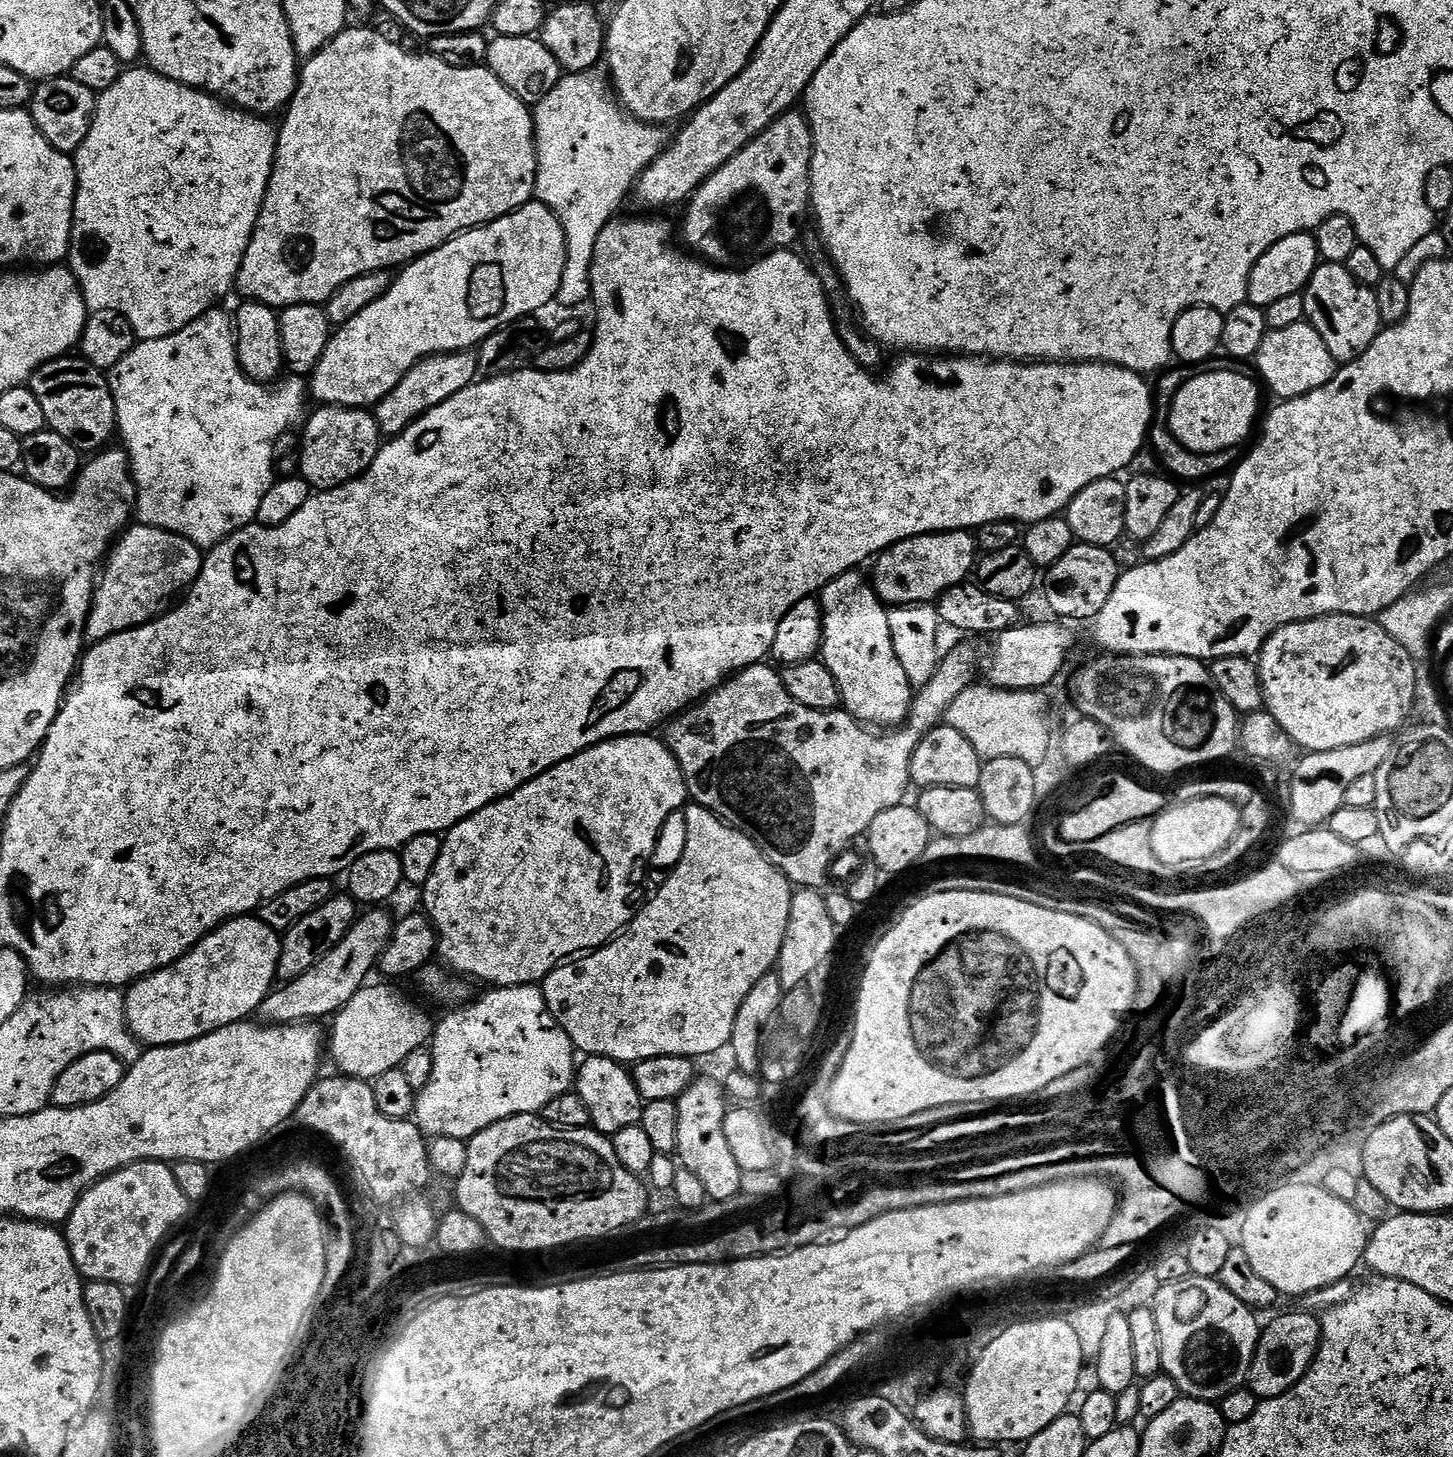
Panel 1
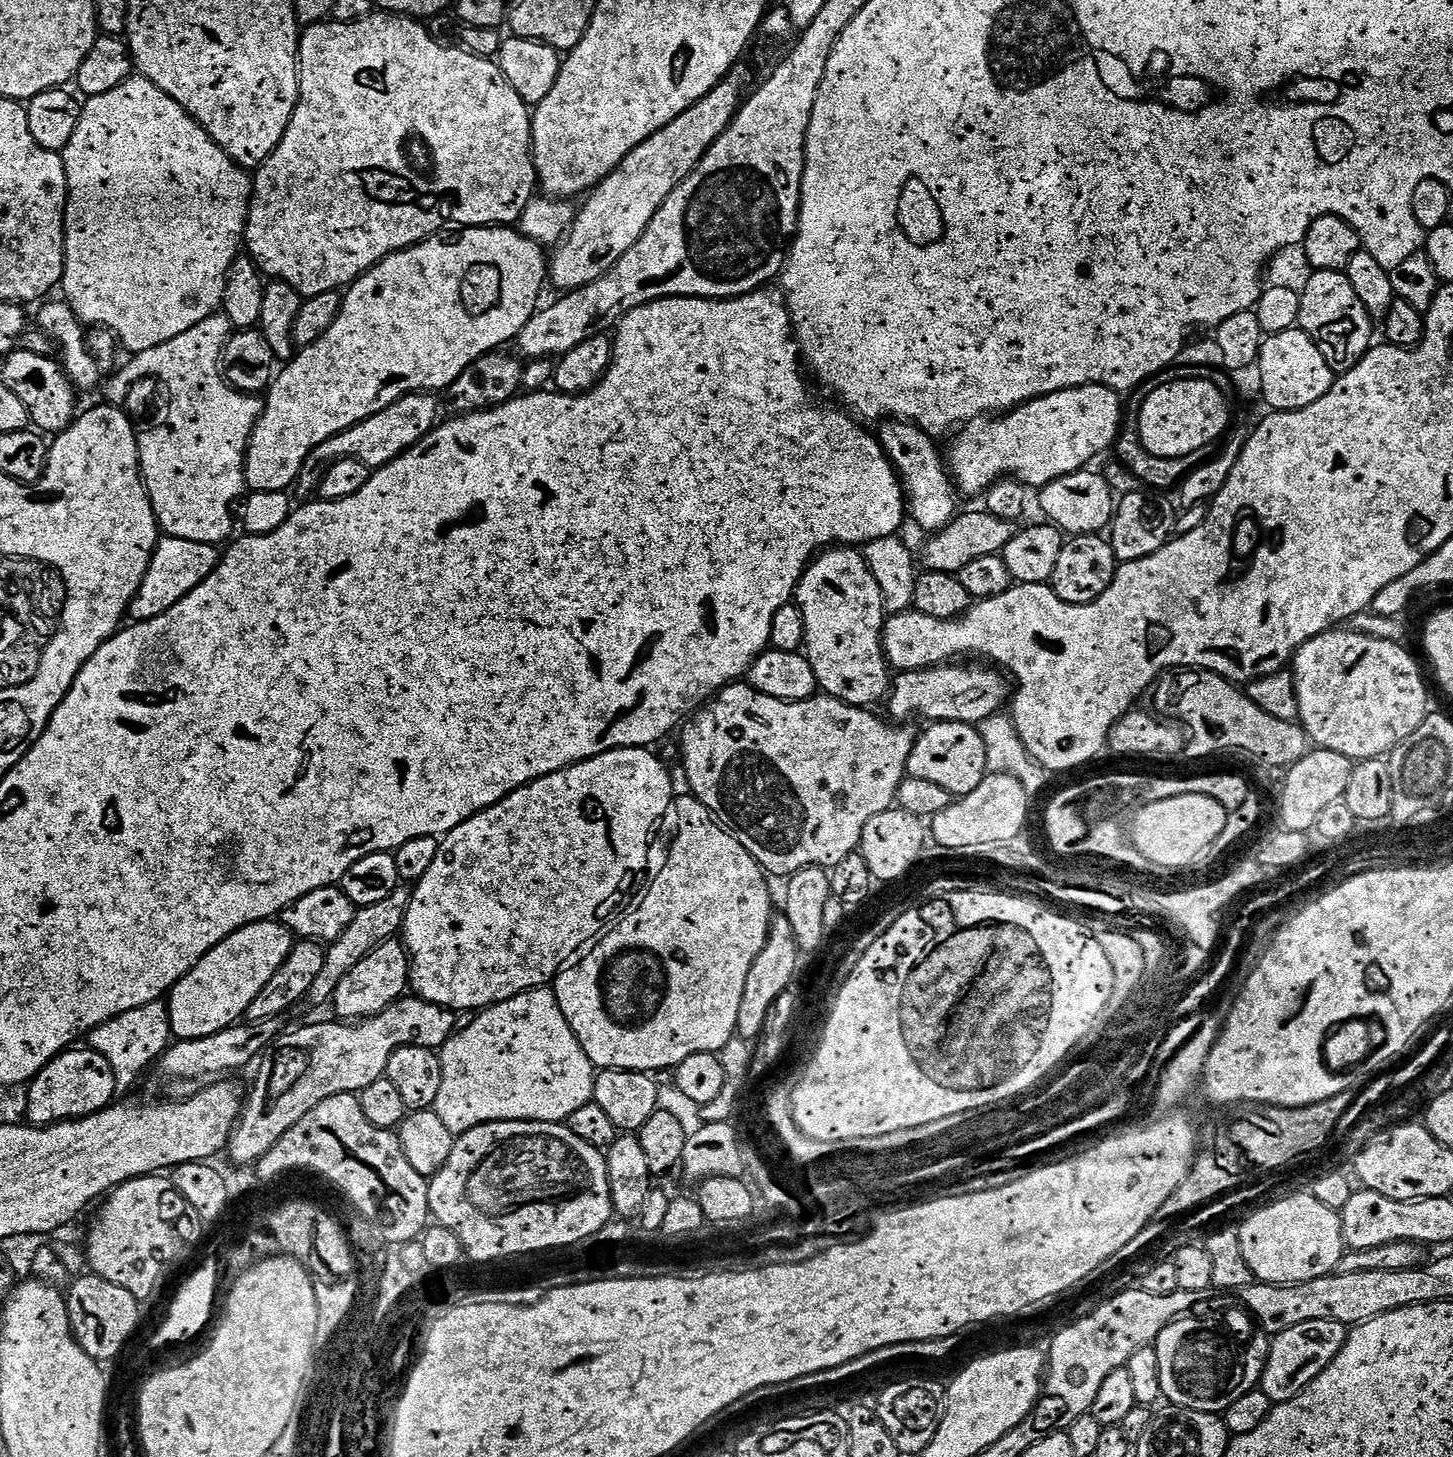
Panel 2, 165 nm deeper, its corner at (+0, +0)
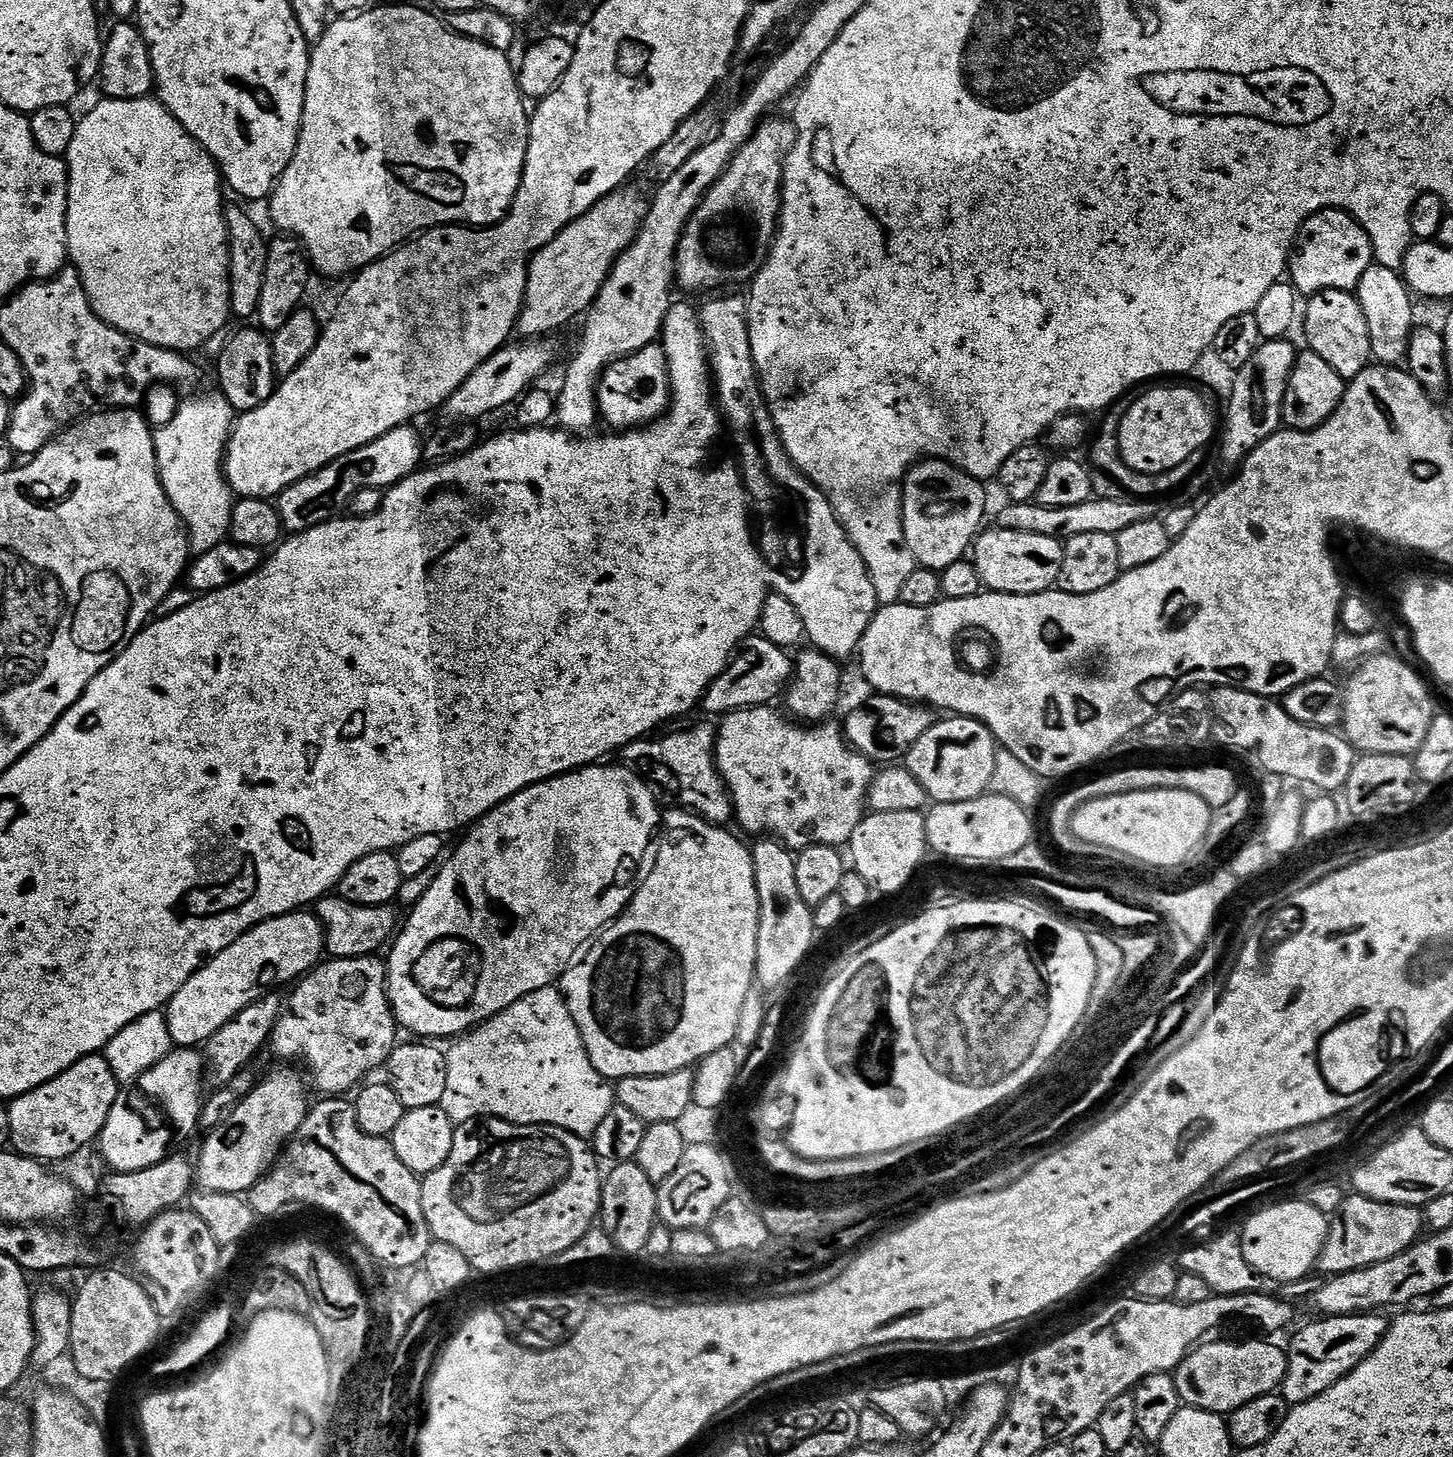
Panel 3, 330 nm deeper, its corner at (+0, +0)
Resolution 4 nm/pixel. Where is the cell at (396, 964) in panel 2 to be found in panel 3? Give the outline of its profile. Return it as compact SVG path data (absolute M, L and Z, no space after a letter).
M372 956L353 960L328 958L292 990L292 997L281 1007L270 1039L270 1048L280 1062L301 1060L308 1067L310 1080L312 1075L324 1094L351 1093L368 1078L363 1076L387 1065L398 1043L398 1025L388 1001L386 968L381 961L379 964Z

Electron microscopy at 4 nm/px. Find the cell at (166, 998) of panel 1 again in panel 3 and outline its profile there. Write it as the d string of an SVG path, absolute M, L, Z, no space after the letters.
M311 911L288 912L285 916L275 916L273 920L256 925L236 939L226 950L212 957L203 968L198 969L182 986L182 990L178 990L178 994L174 994L174 998L168 1001L166 1017L173 1045L177 1048L196 1048L203 1045L214 1033L222 1030L222 1026L226 1026L230 1018L246 1010L250 1002L276 990L279 984L291 985L307 976L317 964L321 963L325 952L324 927Z

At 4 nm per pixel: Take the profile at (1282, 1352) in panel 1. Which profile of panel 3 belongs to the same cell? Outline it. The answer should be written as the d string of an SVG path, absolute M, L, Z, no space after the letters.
M1357 1314L1354 1316L1326 1316L1316 1318L1313 1324L1308 1324L1292 1340L1292 1345L1287 1345L1288 1365L1284 1375L1282 1385L1282 1397L1287 1405L1301 1404L1307 1400L1318 1398L1330 1386L1334 1386L1343 1376L1350 1374L1354 1366L1358 1366L1362 1361L1374 1351L1378 1342L1388 1333L1389 1317L1384 1314Z

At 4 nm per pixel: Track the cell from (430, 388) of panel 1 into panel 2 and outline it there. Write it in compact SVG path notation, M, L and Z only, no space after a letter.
M432 394L403 396L386 410L322 442L322 446L318 446L310 454L310 458L306 458L304 469L300 472L298 488L304 492L315 493L326 473L340 460L357 460L373 470L394 462L403 452L413 448L422 438L426 438L426 434L430 434L436 427L441 419L440 404L436 399L437 397Z

